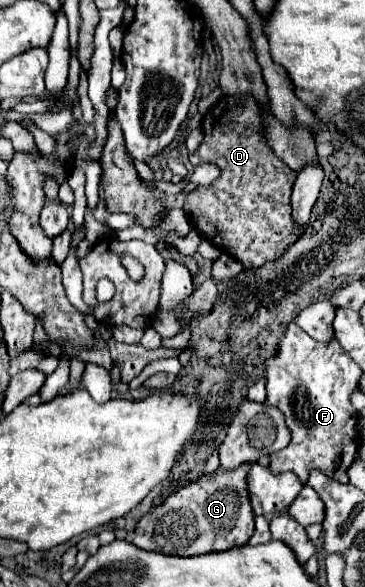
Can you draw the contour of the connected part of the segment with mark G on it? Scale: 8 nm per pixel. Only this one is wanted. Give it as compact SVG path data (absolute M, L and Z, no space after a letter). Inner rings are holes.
M243 463L237 469L219 467L217 471L213 471L209 475L201 475L197 481L191 481L189 485L181 487L179 491L169 495L161 505L153 507L153 513L149 513L149 517L143 517L139 521L133 543L145 551L157 551L157 553L165 553L165 555L179 553L183 557L211 553L211 551L225 551L225 549L231 549L237 545L245 545L255 529L255 513L253 513L253 505L249 505L249 487L247 487L247 473L251 467L253 467L253 463ZM169 517L171 517L171 527L173 527L173 517L181 519L181 537L179 537L179 531L171 531L169 525L165 527L165 533L163 533L165 519L169 519Z

